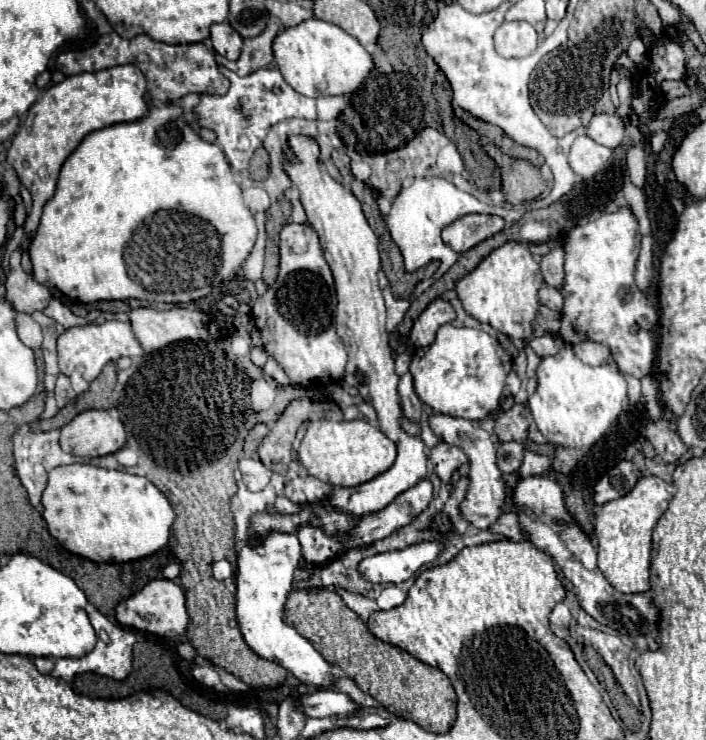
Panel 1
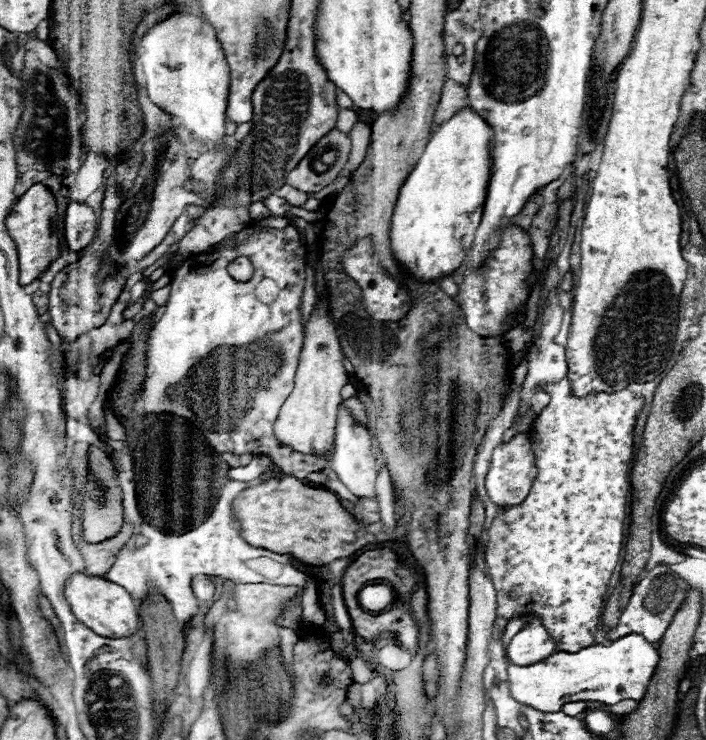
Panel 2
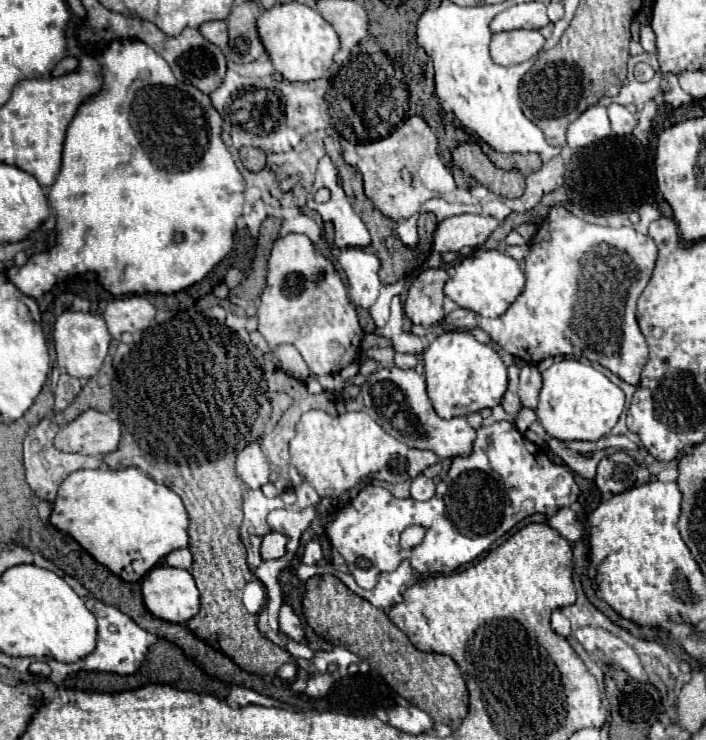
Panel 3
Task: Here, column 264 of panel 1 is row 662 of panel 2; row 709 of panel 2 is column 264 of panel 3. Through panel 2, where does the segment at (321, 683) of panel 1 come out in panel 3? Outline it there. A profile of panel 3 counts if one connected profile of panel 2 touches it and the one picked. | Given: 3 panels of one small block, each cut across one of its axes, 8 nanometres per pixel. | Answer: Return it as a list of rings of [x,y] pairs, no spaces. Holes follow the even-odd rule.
[[[268,532],[264,538],[262,538],[262,544],[260,544],[260,556],[264,562],[268,560],[278,560],[286,554],[286,544],[288,544],[288,536],[282,534],[282,532]]]

